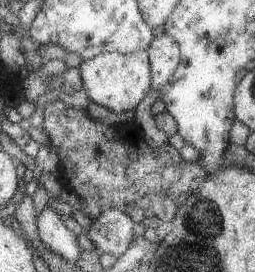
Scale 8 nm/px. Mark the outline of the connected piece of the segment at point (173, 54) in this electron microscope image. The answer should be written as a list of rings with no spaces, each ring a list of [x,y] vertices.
[[[165,32],[152,41],[147,51],[151,54],[153,88],[161,94],[163,86],[170,82],[171,76],[180,65],[182,50],[178,41]]]

